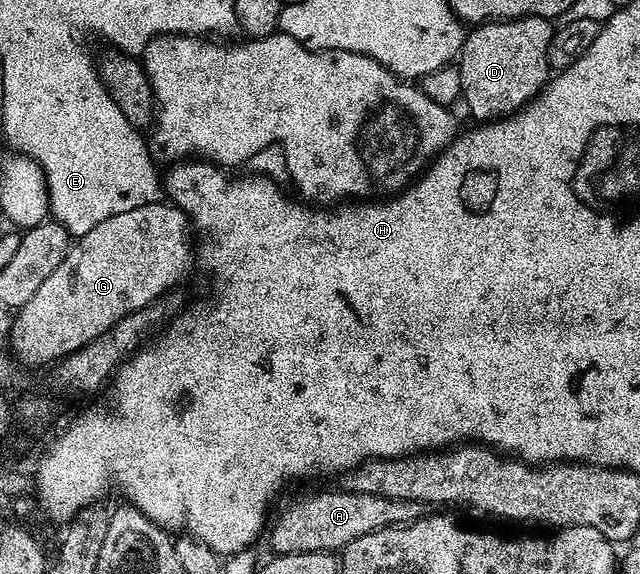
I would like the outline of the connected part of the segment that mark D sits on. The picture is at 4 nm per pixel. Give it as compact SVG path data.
M520 18L476 24L466 33L457 67L461 74L462 103L467 103L476 121L502 120L542 92L553 72L547 57L552 31L550 19Z

